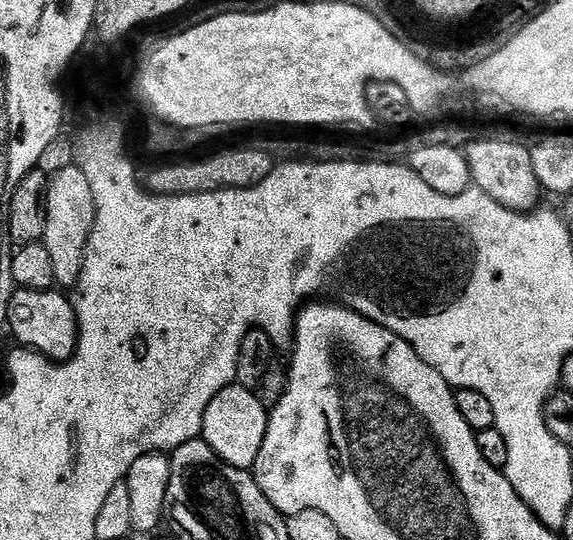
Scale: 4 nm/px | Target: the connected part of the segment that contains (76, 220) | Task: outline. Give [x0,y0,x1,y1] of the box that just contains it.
[44,166,95,289]

